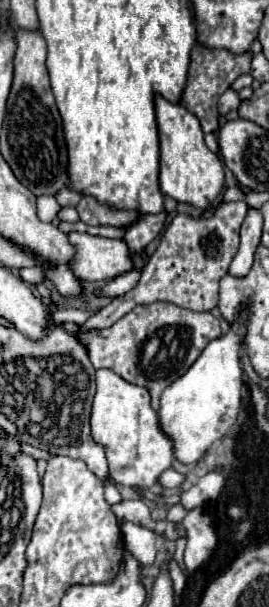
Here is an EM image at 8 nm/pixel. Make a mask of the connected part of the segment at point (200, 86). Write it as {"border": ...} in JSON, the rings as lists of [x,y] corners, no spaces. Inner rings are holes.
{"border":[[[195,44],[191,52],[191,64],[189,64],[189,74],[187,74],[187,86],[181,98],[181,106],[185,106],[189,112],[193,112],[199,122],[203,132],[215,132],[219,128],[219,112],[217,112],[217,100],[219,96],[235,82],[239,74],[247,74],[251,64],[251,54],[231,54],[229,50],[211,50],[201,44]]]}

